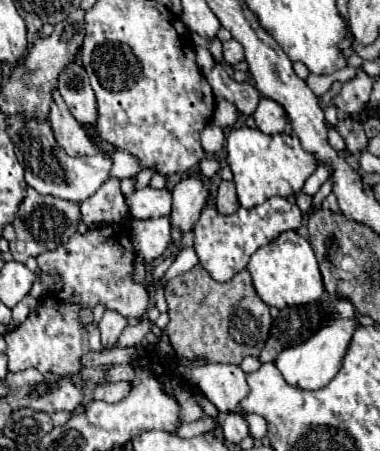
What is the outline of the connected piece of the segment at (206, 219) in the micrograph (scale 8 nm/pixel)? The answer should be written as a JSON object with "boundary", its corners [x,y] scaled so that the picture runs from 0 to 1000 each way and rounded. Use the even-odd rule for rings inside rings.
{"boundary":[[[721,435],[705,439],[695,452],[668,457],[668,461],[626,461],[605,479],[574,475],[568,457],[553,452],[532,466],[526,488],[511,501],[511,554],[526,572],[526,585],[547,599],[547,608],[568,625],[595,625],[605,621],[621,603],[642,599],[658,568],[684,550],[732,528],[753,510],[784,510],[795,497],[795,470],[779,452],[758,448],[753,439]]]}

